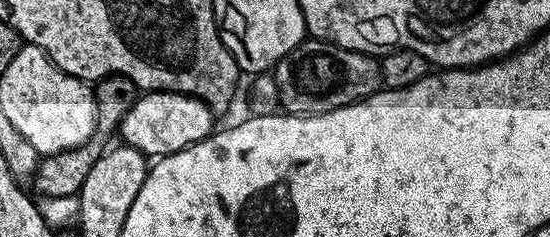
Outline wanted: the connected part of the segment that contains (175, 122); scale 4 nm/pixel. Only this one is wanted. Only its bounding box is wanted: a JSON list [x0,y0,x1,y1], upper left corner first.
[120,91,216,159]

